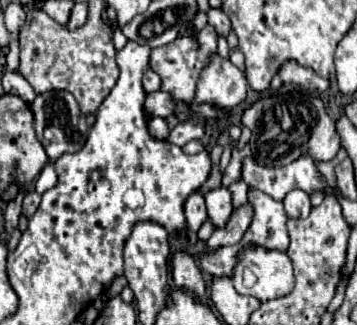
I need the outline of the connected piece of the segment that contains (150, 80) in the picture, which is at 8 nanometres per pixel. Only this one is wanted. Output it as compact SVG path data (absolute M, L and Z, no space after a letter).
M146 69L144 79L142 79L142 85L144 85L144 91L148 91L148 93L158 91L160 89L160 77L152 69Z

